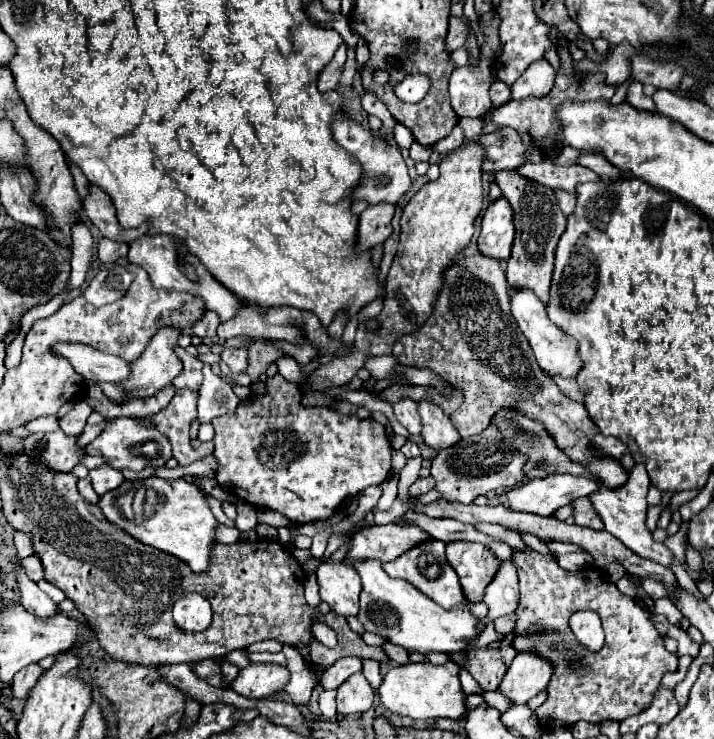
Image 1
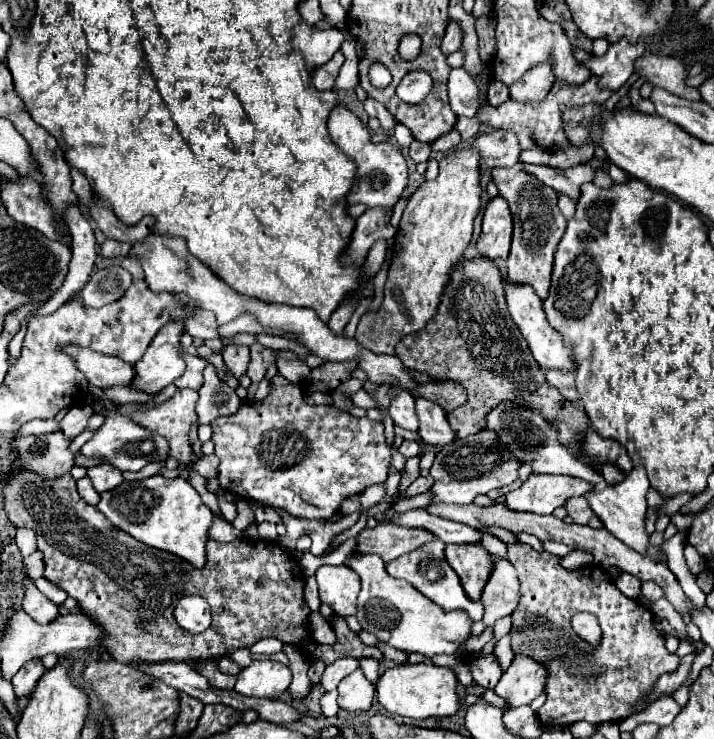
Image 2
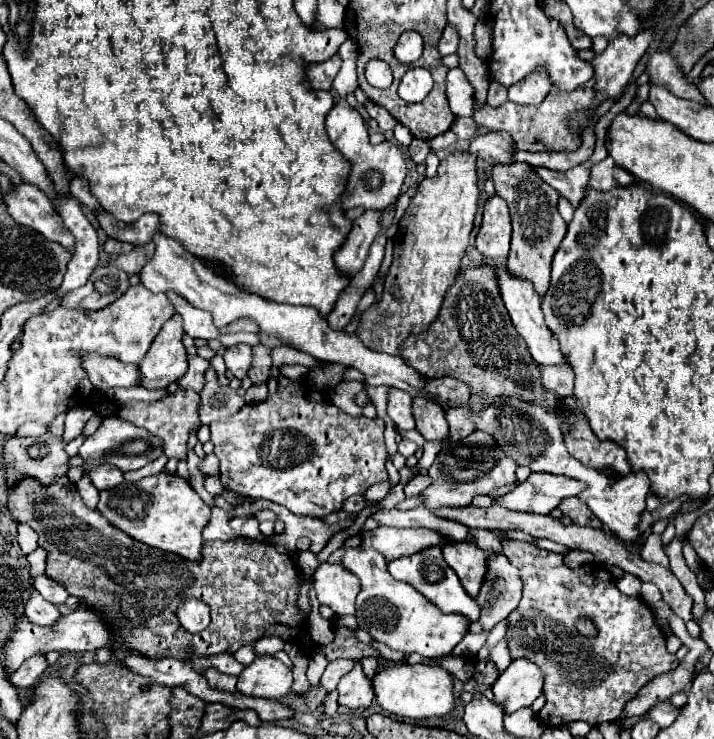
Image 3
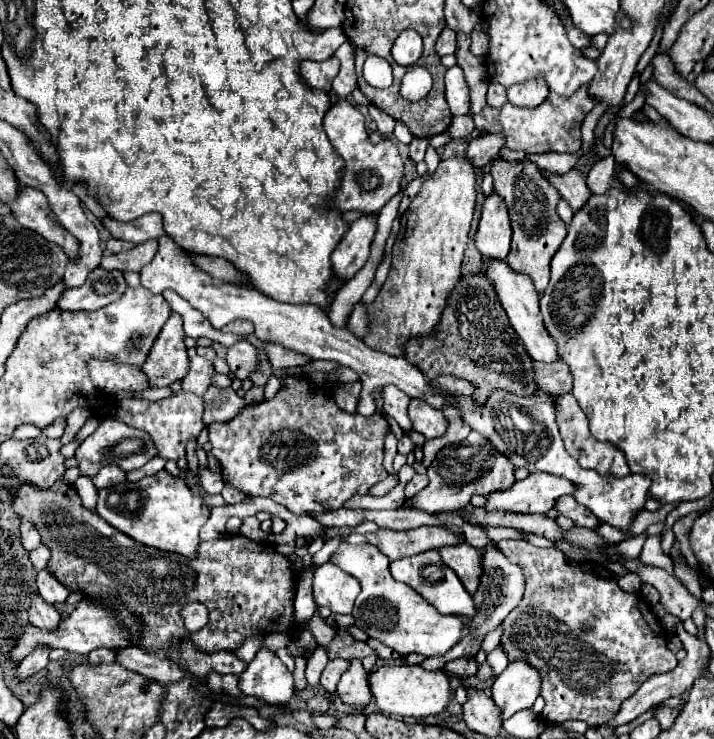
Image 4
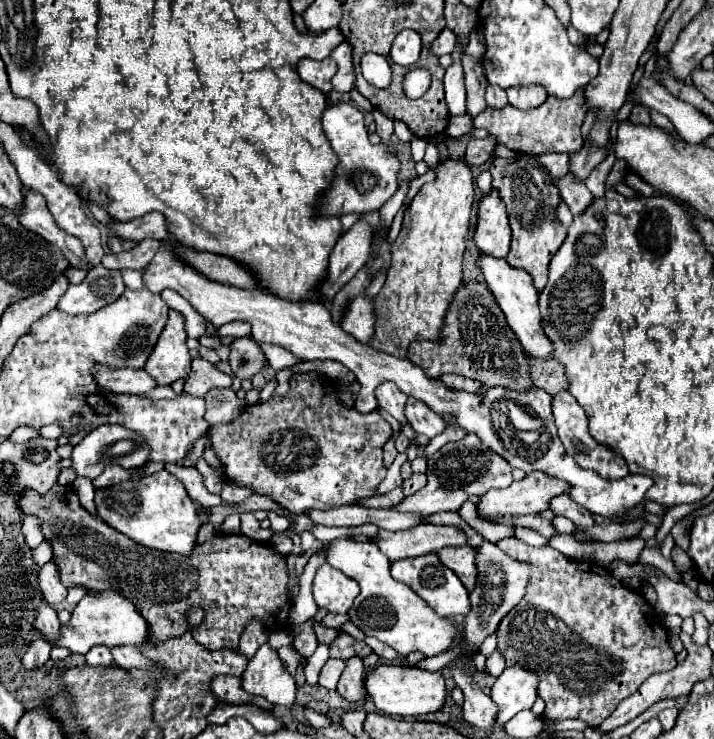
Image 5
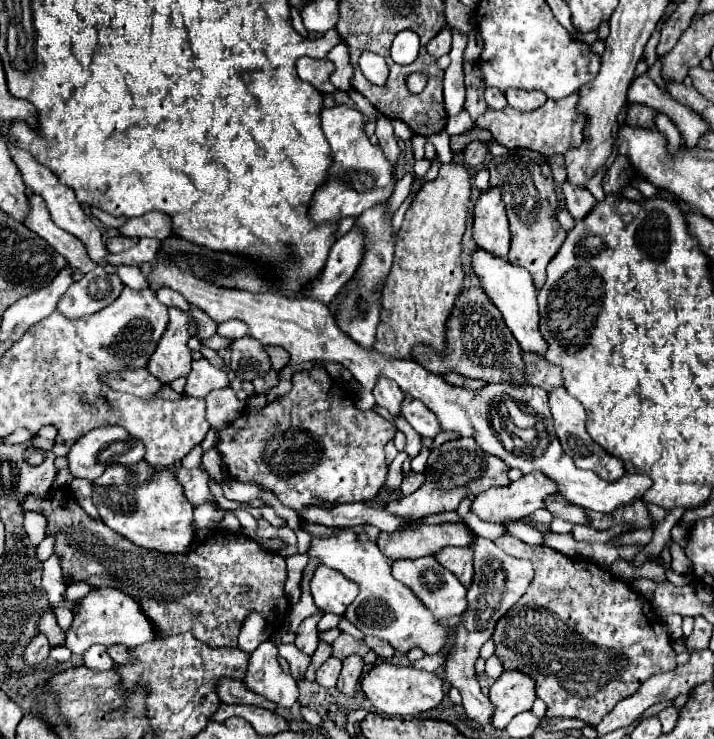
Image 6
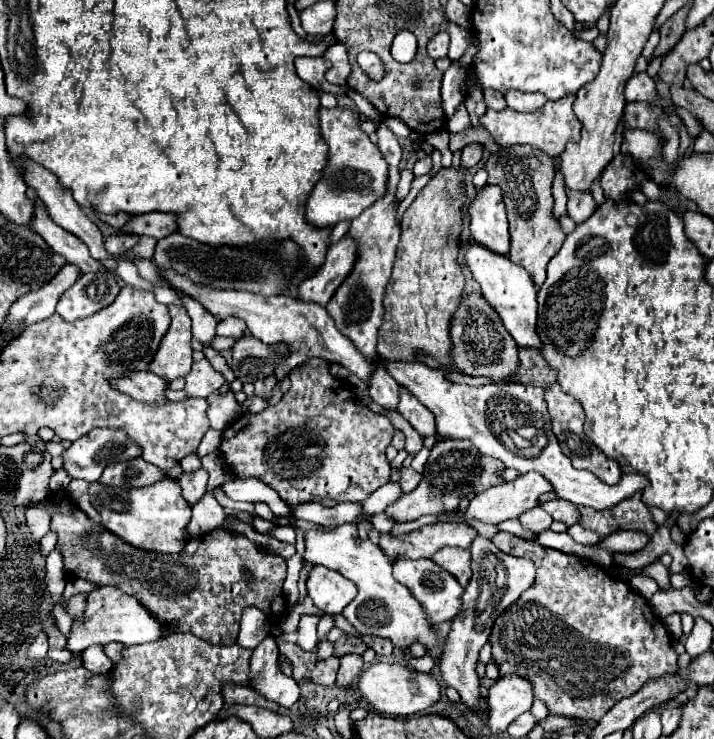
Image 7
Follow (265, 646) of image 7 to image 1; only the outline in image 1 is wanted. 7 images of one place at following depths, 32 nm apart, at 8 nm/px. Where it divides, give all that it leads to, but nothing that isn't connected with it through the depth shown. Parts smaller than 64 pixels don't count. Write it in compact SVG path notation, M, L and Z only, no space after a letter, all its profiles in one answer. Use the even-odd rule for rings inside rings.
M254 662L240 670L232 682L232 690L246 698L268 698L280 694L290 680L290 672L280 664Z

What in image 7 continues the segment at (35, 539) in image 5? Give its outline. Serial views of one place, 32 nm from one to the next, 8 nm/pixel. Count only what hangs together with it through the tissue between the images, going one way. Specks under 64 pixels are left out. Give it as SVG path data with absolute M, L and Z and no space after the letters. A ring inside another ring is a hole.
M30 506L26 510L26 524L36 540L40 540L50 530L50 518L52 512L48 510L48 506Z

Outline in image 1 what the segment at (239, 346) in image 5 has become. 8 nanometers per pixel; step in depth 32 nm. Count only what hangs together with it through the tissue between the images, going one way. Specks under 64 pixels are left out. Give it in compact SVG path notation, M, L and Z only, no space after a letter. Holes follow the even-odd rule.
M224 348L220 356L234 374L244 372L248 366L248 350L246 348Z

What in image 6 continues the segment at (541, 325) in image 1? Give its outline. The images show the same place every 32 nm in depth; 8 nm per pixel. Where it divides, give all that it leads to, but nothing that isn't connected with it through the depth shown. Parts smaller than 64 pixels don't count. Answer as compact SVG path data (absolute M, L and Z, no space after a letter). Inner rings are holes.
M476 248L470 254L470 260L472 260L472 270L474 270L476 278L480 280L482 290L492 300L492 304L500 310L508 330L514 334L518 344L524 350L544 354L544 338L538 332L540 316L538 316L538 304L536 304L536 288L534 288L534 282L530 282L528 270L524 270L522 266L514 266L508 260L494 256L482 248Z

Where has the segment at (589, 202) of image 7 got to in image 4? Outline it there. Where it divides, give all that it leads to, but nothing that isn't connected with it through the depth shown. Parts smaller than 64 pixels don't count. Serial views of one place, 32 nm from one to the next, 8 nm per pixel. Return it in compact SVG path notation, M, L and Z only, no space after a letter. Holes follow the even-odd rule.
M570 170L562 176L546 172L546 176L552 180L552 186L558 188L560 196L570 204L572 212L578 212L592 196L592 192L586 186L586 176L580 176L580 172L576 172L576 170Z

